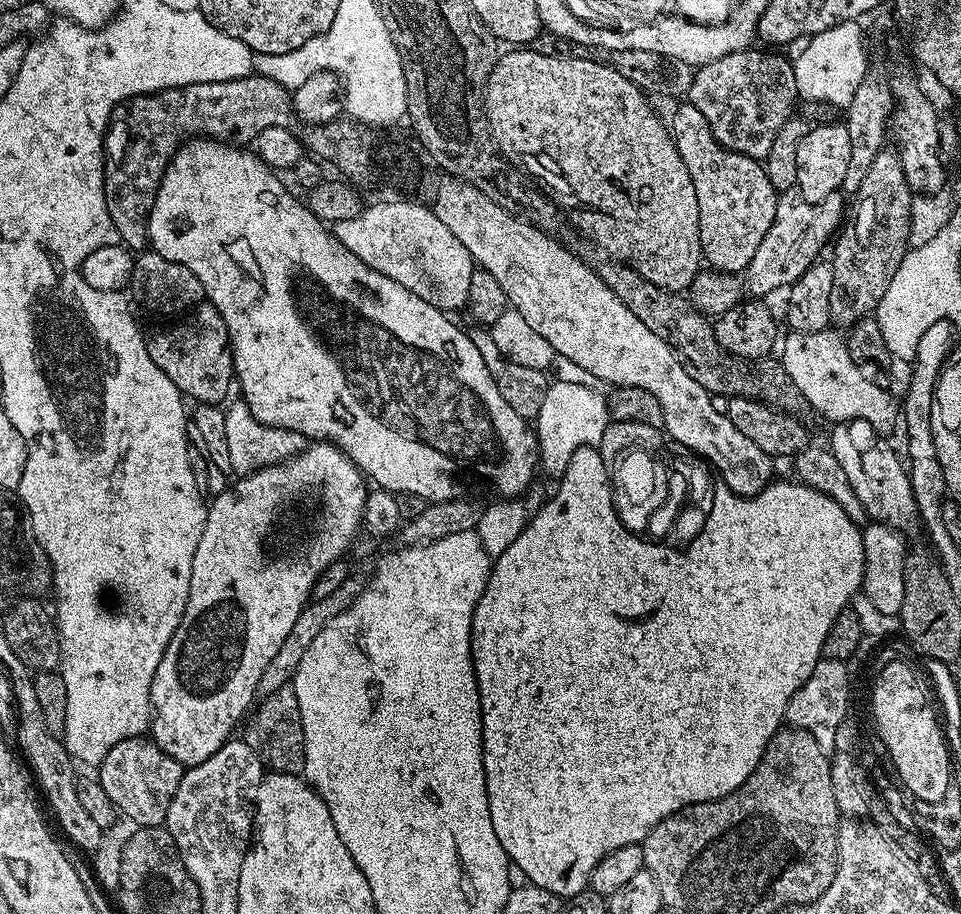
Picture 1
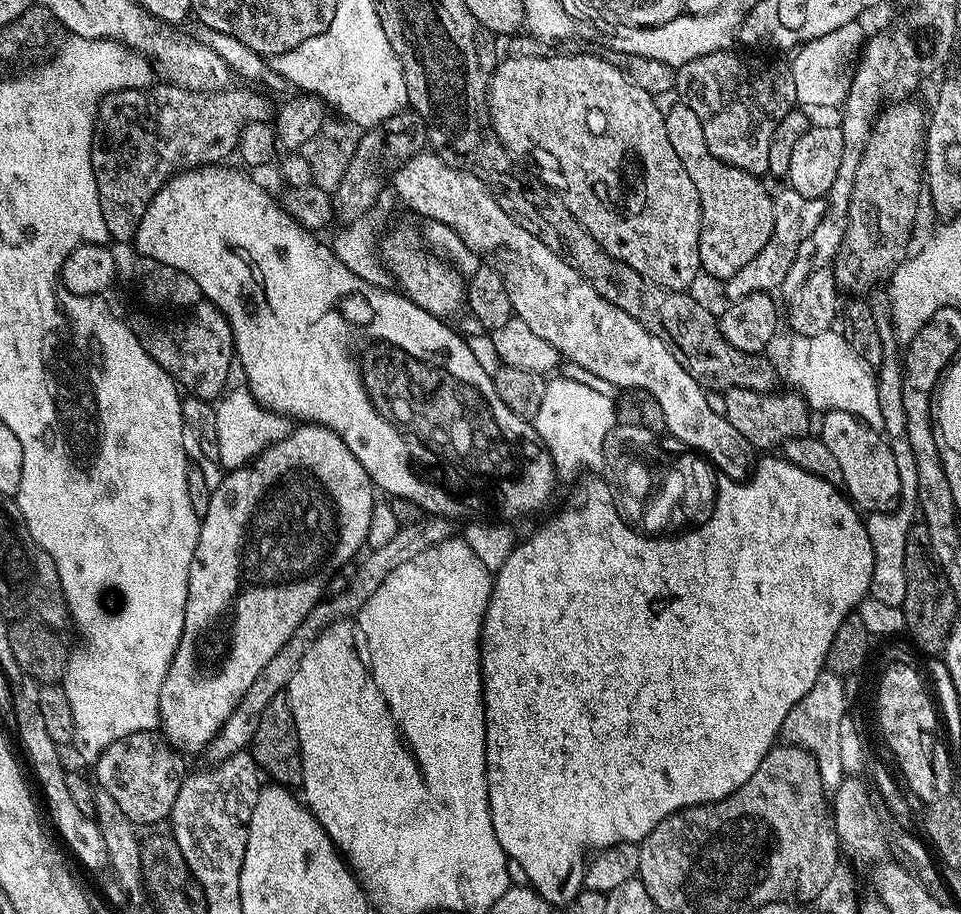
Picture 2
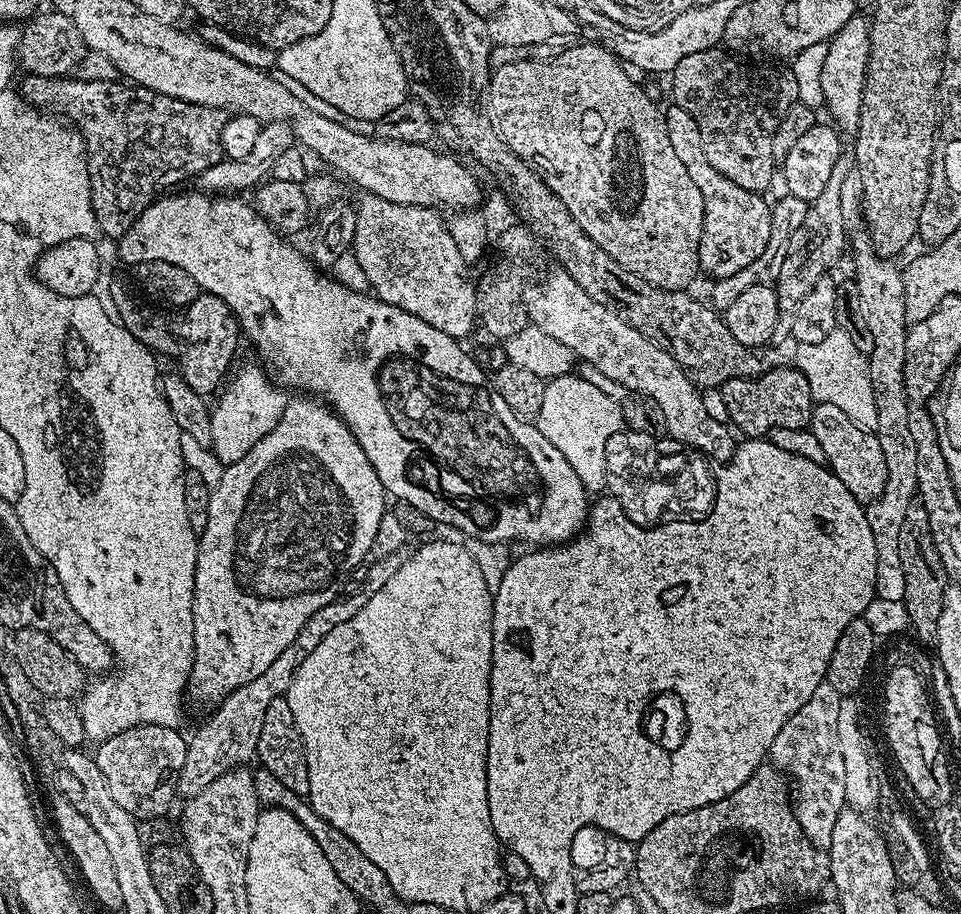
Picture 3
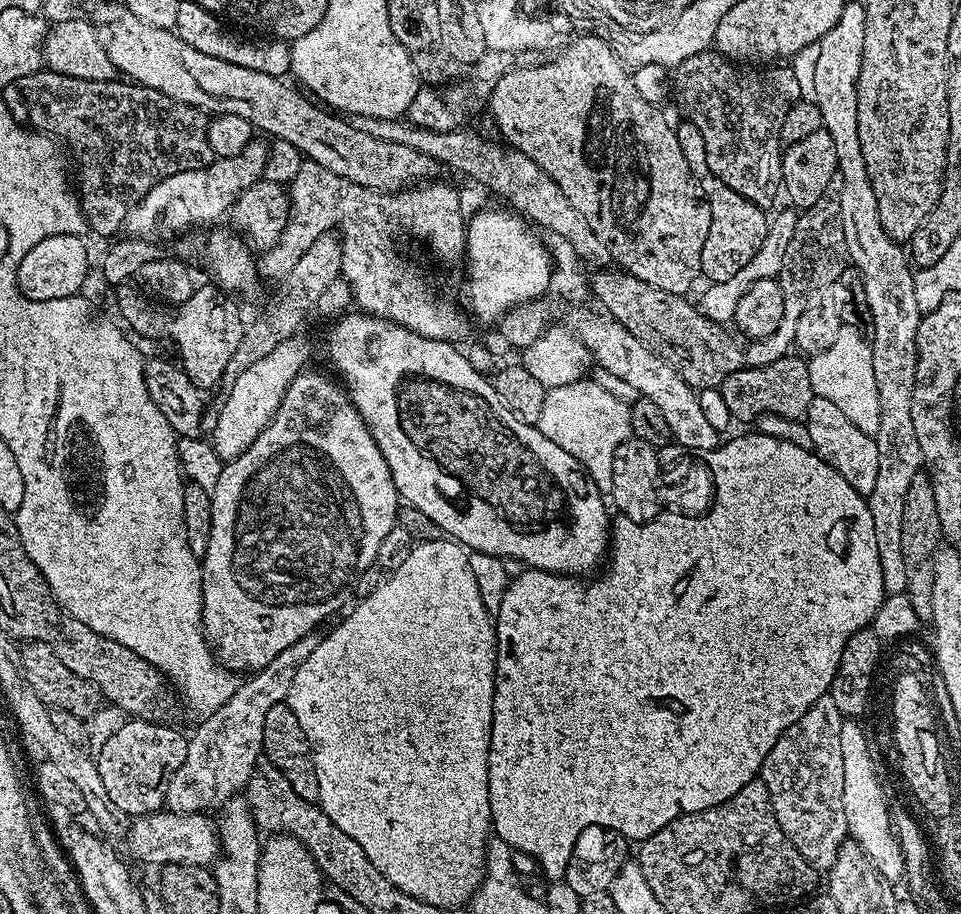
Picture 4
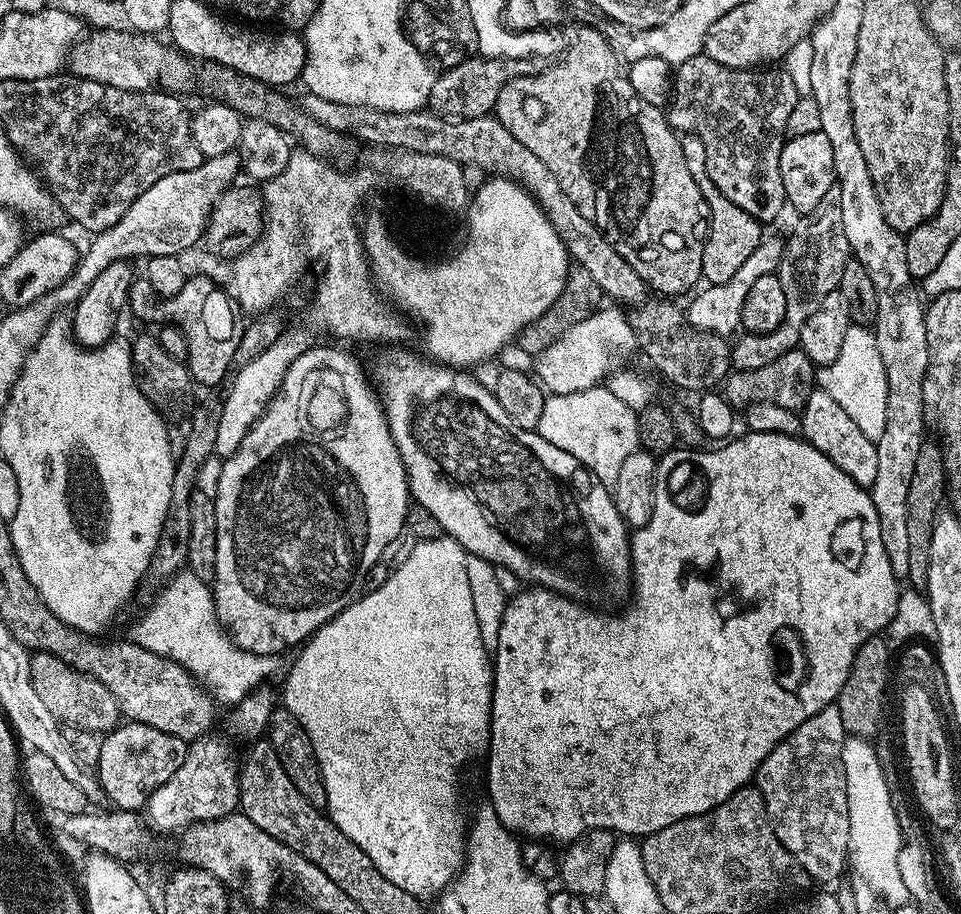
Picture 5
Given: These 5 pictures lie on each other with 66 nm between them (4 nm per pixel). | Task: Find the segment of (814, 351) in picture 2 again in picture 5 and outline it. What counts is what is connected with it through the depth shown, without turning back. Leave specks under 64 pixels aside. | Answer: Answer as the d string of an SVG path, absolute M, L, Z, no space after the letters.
M849 323L846 338L842 338L842 350L839 351L838 358L817 371L816 382L826 390L826 394L830 394L830 398L834 398L834 402L838 402L838 406L842 406L842 410L846 410L846 414L850 414L850 418L854 418L858 430L862 430L866 438L879 440L886 430L886 372L882 366L882 354L878 354L875 331L871 327Z

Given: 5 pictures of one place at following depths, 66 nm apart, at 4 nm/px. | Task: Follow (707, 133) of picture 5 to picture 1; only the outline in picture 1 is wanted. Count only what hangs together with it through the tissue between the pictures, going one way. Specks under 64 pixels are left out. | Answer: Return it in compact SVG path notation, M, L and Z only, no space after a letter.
M772 50L752 51L726 54L699 65L693 71L686 100L702 110L722 147L763 162L766 154L770 154L774 134L793 115L792 107L798 103L798 95L793 61L789 57L775 56Z

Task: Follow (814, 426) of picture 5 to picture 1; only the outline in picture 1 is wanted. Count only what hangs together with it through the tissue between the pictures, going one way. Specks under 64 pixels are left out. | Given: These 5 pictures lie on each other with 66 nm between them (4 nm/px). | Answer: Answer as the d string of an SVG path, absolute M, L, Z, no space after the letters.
M845 420L831 425L832 443L830 443L831 452L838 458L839 465L846 470L846 475L850 480L850 486L858 496L858 500L865 508L865 514L875 523L887 524L889 528L905 530L904 528L917 527L918 513L916 503L914 502L914 490L910 486L908 477L909 469L905 461L896 457L896 452L887 444L885 437L876 432L870 426L870 422L865 420Z

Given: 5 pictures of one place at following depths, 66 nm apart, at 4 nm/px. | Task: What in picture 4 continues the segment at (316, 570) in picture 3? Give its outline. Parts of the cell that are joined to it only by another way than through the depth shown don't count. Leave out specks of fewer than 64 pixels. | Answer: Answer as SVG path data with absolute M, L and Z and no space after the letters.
M301 371L288 384L284 397L269 424L256 433L254 442L240 456L233 456L223 465L221 477L212 491L212 521L210 522L210 542L206 546L206 554L202 558L202 622L204 634L219 663L233 673L251 674L264 668L286 646L294 646L298 638L307 632L317 631L327 616L332 616L344 604L348 596L348 587L367 570L376 564L378 546L382 546L382 538L390 534L390 530L398 522L398 509L402 501L394 486L394 478L386 466L386 458L382 458L382 450L374 442L370 430L363 418L352 404L347 391L331 375L323 376L320 372Z

